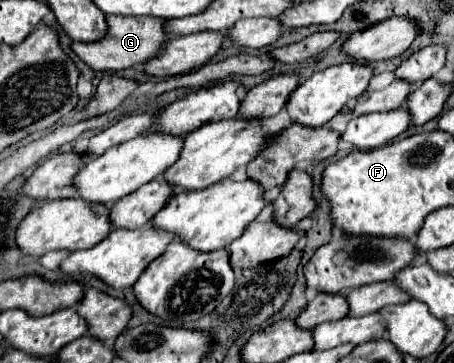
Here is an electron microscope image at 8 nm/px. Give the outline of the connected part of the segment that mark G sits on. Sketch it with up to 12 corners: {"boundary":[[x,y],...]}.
{"boundary":[[106,16],[96,42],[72,42],[92,70],[150,60],[168,40],[160,18]]}

